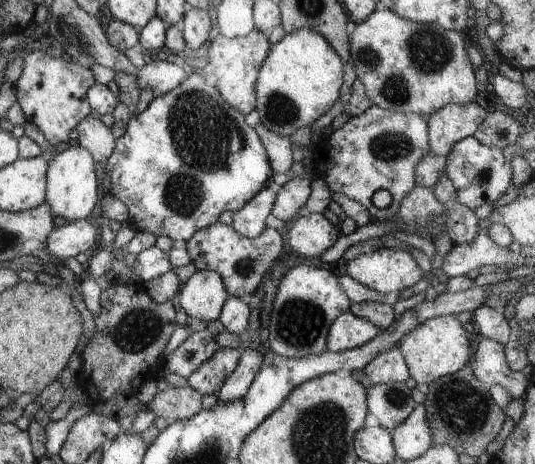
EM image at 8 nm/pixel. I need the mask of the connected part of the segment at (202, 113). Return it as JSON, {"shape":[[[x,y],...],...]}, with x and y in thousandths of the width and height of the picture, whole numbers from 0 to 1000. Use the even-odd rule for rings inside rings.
{"shape":[[[355,151],[355,162],[350,172],[342,172],[327,194],[305,203],[288,211],[286,220],[264,241],[245,252],[236,269],[234,289],[224,297],[217,297],[215,321],[209,332],[200,341],[198,375],[206,381],[207,403],[204,405],[202,420],[219,427],[224,435],[230,435],[232,444],[237,444],[241,470],[236,481],[254,500],[275,500],[286,504],[292,513],[297,509],[312,509],[321,519],[344,517],[353,519],[357,509],[368,500],[396,487],[409,476],[411,461],[428,455],[439,459],[447,455],[458,440],[465,438],[495,401],[499,392],[508,386],[508,364],[503,358],[503,341],[499,323],[492,317],[492,310],[484,304],[480,284],[469,272],[464,272],[458,261],[458,248],[450,241],[443,241],[436,228],[430,228],[417,216],[417,207],[409,203],[404,188],[391,185],[383,177],[387,168],[381,168],[372,151]]]}

